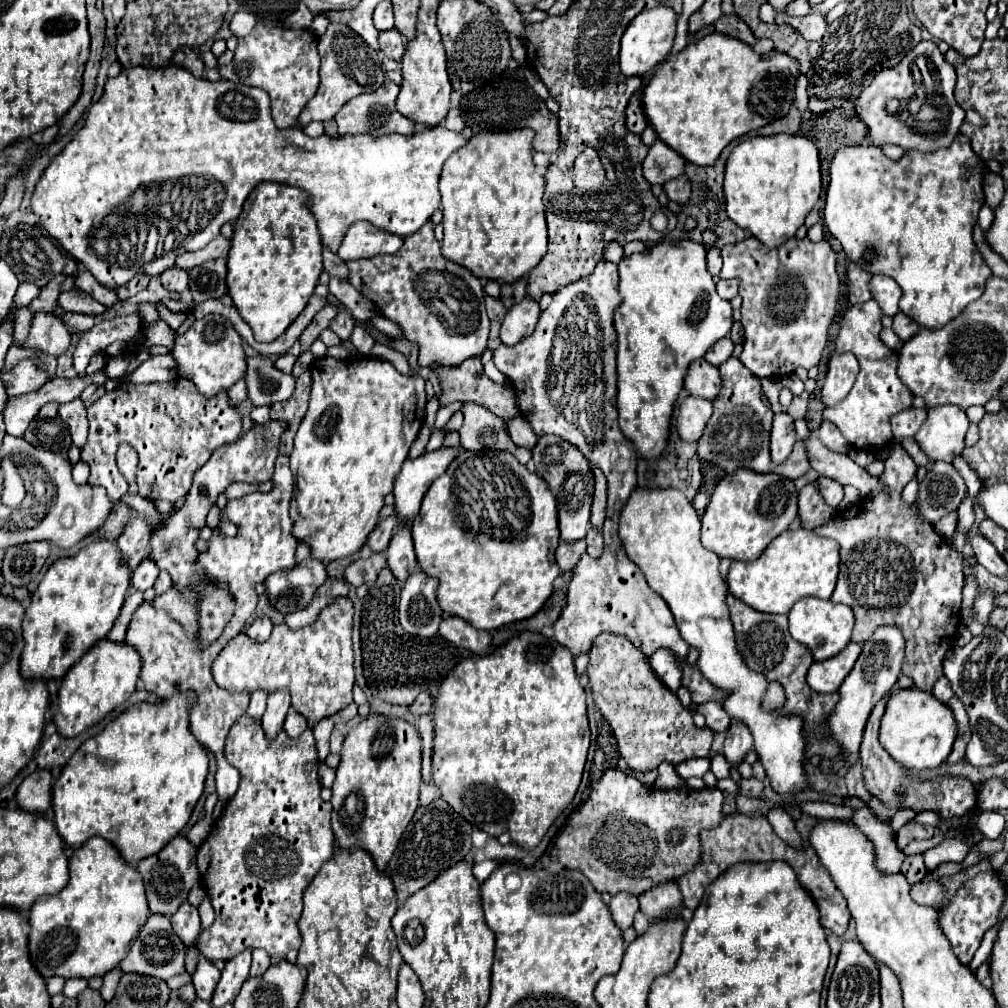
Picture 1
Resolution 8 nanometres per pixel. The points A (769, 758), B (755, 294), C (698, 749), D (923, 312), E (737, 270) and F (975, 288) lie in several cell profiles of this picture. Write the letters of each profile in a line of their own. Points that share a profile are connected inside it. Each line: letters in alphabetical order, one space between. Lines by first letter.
A
B E
C
D F

